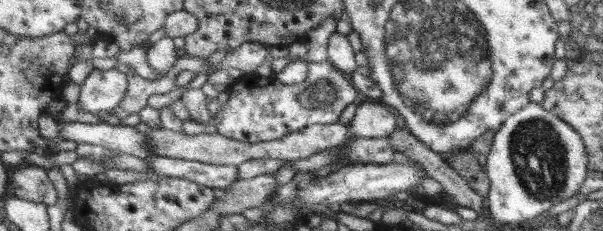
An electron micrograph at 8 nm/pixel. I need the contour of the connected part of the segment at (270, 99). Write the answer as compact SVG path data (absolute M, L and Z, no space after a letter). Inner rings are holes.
M333 62L307 63L310 75L306 82L298 86L285 86L275 77L260 77L257 74L242 76L228 89L230 98L215 115L214 123L218 131L232 139L257 144L283 139L313 124L339 123L343 111L359 99L359 91L347 73Z

